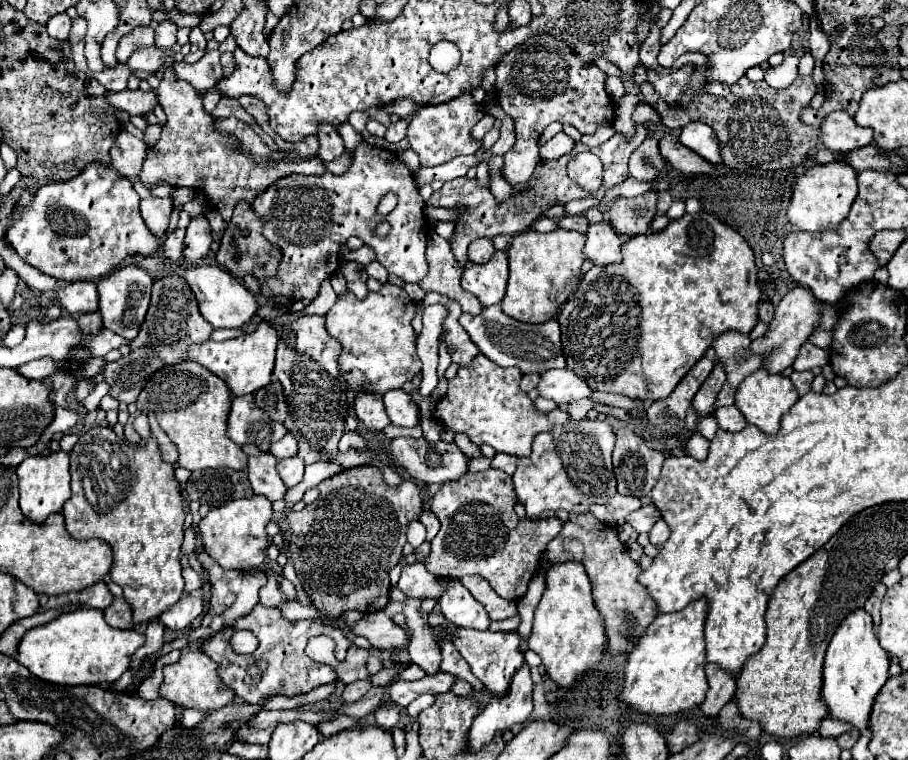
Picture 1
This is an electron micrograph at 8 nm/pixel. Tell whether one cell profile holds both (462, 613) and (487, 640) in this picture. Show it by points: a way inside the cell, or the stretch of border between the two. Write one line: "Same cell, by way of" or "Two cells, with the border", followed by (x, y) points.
Two cells, with the border (440, 613), (443, 614), (449, 621), (451, 621), (451, 623), (454, 623), (459, 627), (476, 629), (479, 631), (489, 629)

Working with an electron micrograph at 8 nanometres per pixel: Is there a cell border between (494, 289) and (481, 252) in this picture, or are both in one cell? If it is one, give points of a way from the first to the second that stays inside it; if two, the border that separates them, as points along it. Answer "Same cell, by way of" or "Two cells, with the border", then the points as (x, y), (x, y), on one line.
Two cells, with the border (470, 262), (476, 264), (488, 263), (491, 260), (491, 257), (493, 257), (493, 255), (495, 254), (496, 250)

